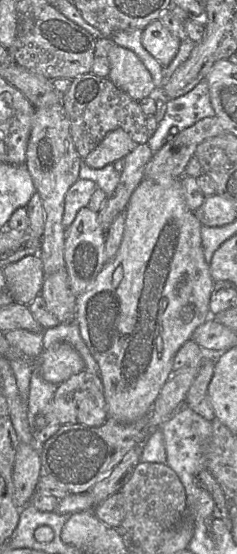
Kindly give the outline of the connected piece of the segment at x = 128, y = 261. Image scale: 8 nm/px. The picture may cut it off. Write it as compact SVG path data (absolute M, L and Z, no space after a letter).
M144 178L131 195L125 210L125 229L119 249L114 257L105 263L94 283L76 297L75 322L78 324L81 338L99 366L109 418L122 423L131 423L143 417L151 409L165 382L173 374L172 364L176 352L191 339L194 330L210 317L209 302L215 282L210 275L209 264L204 259L201 227L202 224L196 215L186 205L180 182L172 186L161 186Z

